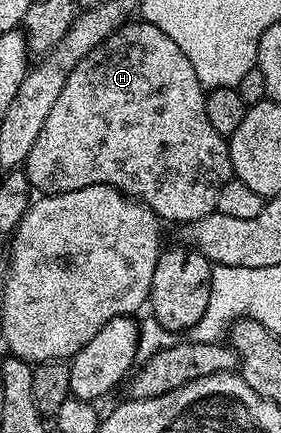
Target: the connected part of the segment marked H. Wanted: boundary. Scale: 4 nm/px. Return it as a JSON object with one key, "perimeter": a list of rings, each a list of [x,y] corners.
{"perimeter":[[[128,22],[122,28],[117,29],[113,35],[92,50],[85,54],[77,62],[77,66],[69,74],[65,86],[61,86],[61,94],[57,102],[53,102],[53,110],[49,110],[49,118],[45,118],[45,126],[41,126],[41,134],[37,134],[37,142],[33,142],[33,150],[29,150],[25,161],[25,171],[32,189],[39,194],[54,194],[56,192],[68,192],[69,190],[81,190],[85,186],[97,186],[98,184],[108,184],[113,186],[125,196],[130,196],[136,200],[147,204],[155,211],[155,215],[160,221],[172,220],[176,226],[182,226],[205,218],[210,212],[215,211],[217,206],[217,194],[221,194],[221,186],[233,178],[231,170],[231,150],[228,141],[217,130],[213,130],[213,125],[209,123],[209,117],[205,114],[205,102],[207,97],[201,82],[197,78],[197,70],[193,70],[193,62],[185,58],[185,53],[169,34],[161,34],[157,26],[146,22]]]}

